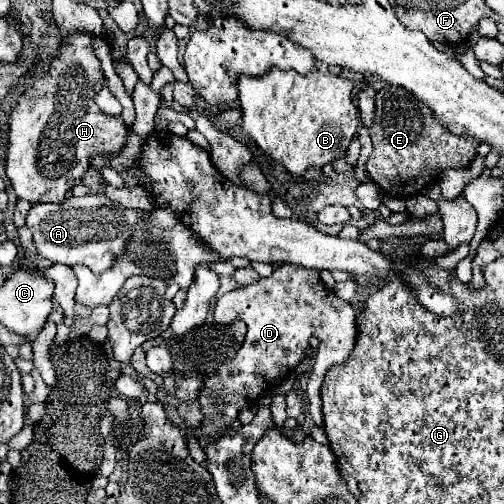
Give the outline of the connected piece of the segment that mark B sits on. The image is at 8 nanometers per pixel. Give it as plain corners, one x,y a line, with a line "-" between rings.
273,67
269,73
261,77
239,77
237,81
237,101
241,109
241,133
251,137
257,147
275,163
283,163
287,173
295,177
305,177
309,167
323,167
345,157
351,139
359,129
359,111
351,101
353,83
339,75
331,73
309,73
301,75
295,71
281,71

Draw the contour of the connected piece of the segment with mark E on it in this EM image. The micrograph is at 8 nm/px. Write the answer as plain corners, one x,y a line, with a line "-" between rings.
385,85
377,91
375,117
371,125
373,153
367,161
367,173
387,197
409,197
421,193
447,169
465,169
477,155
471,139
451,135
433,117
431,109
417,101
403,87

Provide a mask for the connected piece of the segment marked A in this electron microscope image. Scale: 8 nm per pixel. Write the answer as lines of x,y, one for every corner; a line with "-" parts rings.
89,169
83,175
83,185
89,189
87,195
69,197
61,203
39,203
29,209
27,227
33,233
35,247
43,259
65,265
81,263
93,273
101,273
107,271
121,257
121,253
125,253
135,225
139,225
143,219
151,219
151,223
161,225
161,229
171,229
177,223
177,217
171,211
155,209
151,215
145,215
143,211
127,209
111,201
103,191
105,179
95,169

